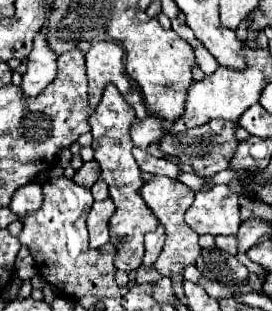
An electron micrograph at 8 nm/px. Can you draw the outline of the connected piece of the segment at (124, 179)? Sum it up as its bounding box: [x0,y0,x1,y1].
[89,85,159,271]

